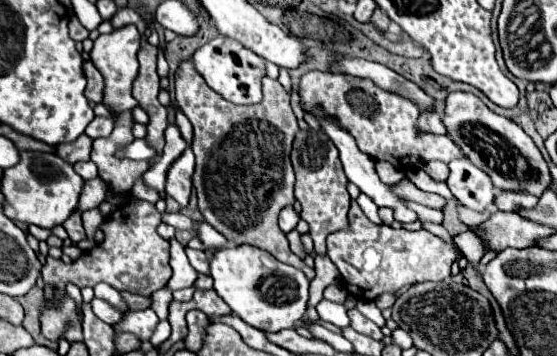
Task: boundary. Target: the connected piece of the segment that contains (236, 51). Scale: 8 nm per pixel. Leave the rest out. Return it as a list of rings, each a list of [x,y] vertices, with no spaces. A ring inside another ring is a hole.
[[[215,37],[207,45],[199,47],[193,53],[193,61],[197,71],[203,75],[207,85],[221,93],[227,101],[237,105],[257,103],[261,101],[261,77],[265,77],[265,65],[259,55],[245,49],[243,45],[237,45],[237,41],[229,41],[227,37]]]

